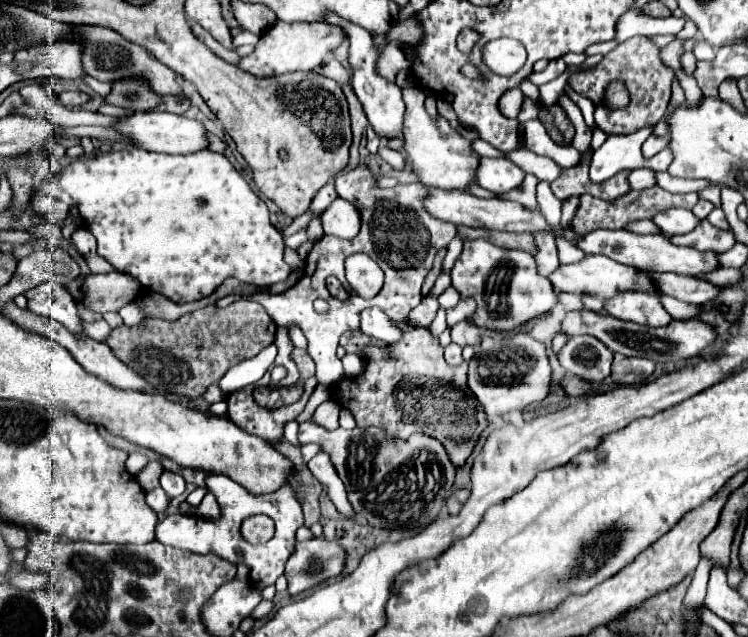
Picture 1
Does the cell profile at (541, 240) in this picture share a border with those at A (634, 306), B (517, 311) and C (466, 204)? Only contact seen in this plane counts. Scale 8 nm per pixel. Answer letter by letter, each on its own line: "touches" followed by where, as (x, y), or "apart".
A: apart
B: touches (537, 267)
C: touches (545, 232)

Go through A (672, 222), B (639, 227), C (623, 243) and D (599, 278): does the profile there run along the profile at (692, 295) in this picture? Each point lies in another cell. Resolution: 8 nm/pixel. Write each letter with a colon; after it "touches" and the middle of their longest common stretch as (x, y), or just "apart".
A: apart
B: apart
C: touches (671, 272)
D: touches (653, 282)

